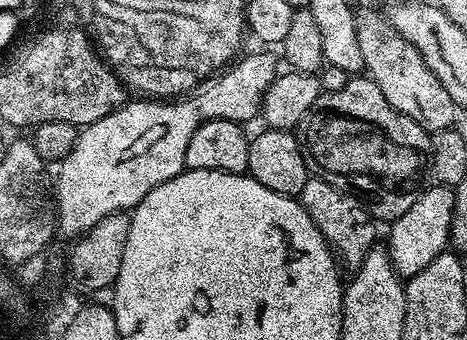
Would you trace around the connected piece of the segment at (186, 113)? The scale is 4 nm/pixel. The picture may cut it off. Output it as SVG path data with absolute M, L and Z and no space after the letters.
M257 50L261 51L255 52L254 55L242 54L235 65L212 74L198 83L193 90L172 101L129 101L124 107L84 128L75 141L74 148L60 161L56 168L58 171L55 171L55 206L60 234L80 237L99 221L103 221L103 217L132 212L133 208L139 205L139 201L143 201L143 197L151 193L151 189L181 174L186 170L187 145L199 125L216 119L226 119L242 125L248 124L248 119L256 120L263 97L279 74L276 61L265 52L268 50Z

